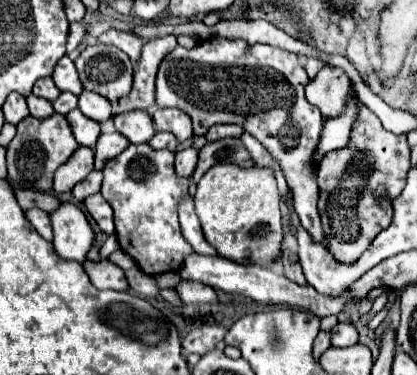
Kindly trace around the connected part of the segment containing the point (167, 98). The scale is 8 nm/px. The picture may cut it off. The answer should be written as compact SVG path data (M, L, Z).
M209 38L199 42L197 48L187 50L177 46L159 66L157 74L157 106L159 108L179 108L187 112L193 120L193 130L197 136L205 136L207 130L215 124L241 124L245 132L255 136L279 162L287 184L293 194L293 206L299 214L301 226L313 236L313 240L325 244L319 212L317 212L317 164L315 164L315 148L319 144L323 120L319 110L307 102L305 86L309 76L305 68L299 64L299 58L287 50L267 46L267 44L253 44L253 50L247 50L249 44L243 40L225 40L225 38Z

